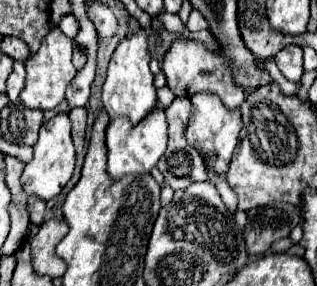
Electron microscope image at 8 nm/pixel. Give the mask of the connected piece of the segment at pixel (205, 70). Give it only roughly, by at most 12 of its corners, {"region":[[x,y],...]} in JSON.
{"region":[[176,38],[162,72],[174,96],[214,92],[240,108],[230,64],[204,42]]}

